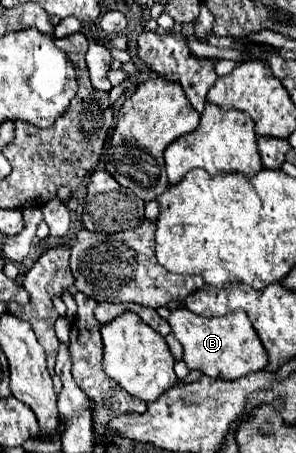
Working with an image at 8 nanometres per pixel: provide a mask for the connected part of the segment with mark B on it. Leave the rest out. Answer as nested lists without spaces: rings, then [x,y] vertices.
[[[178,307],[170,311],[168,323],[172,327],[174,337],[182,343],[184,355],[182,361],[190,369],[200,369],[204,375],[222,381],[234,381],[248,373],[260,371],[268,363],[266,349],[262,347],[260,337],[256,335],[246,311],[232,311],[222,317],[202,317],[194,315],[186,307]]]

